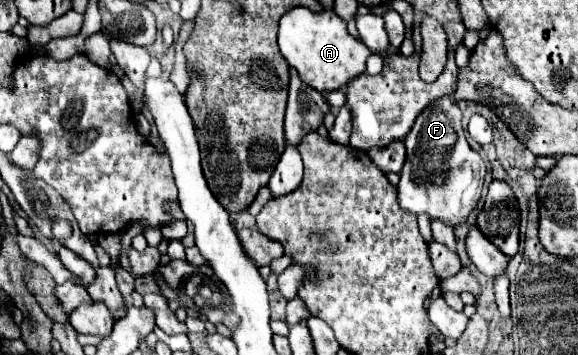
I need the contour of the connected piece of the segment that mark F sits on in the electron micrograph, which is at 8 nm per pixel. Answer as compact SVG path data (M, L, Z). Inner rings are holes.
M450 95L438 97L416 117L412 129L404 137L408 159L398 185L398 203L402 209L416 215L428 213L432 219L448 221L452 227L466 219L476 207L486 175L484 159L468 145L460 117L460 107Z

